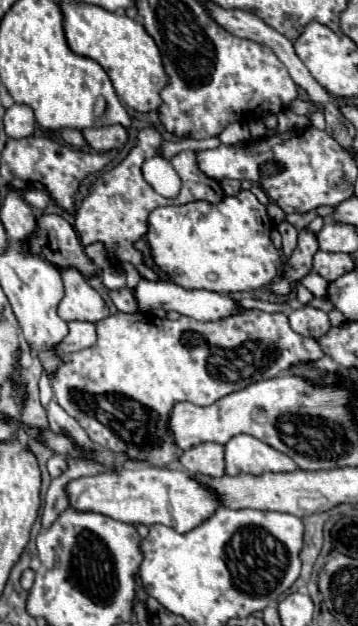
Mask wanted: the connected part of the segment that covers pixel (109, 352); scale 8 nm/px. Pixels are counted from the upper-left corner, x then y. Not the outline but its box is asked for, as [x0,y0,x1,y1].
[51,309,325,467]

